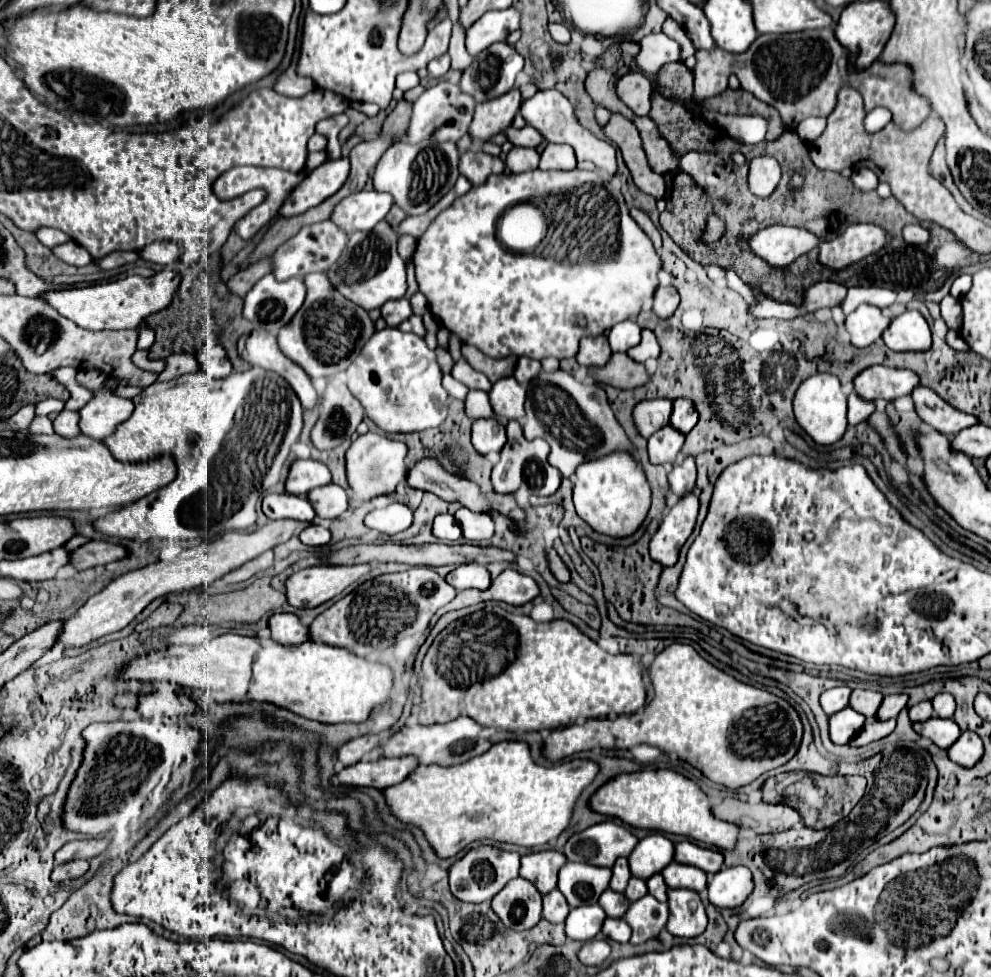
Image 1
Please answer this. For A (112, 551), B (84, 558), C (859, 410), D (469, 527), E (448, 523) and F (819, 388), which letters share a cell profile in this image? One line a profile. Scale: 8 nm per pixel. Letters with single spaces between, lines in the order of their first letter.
A B
C
D
E
F

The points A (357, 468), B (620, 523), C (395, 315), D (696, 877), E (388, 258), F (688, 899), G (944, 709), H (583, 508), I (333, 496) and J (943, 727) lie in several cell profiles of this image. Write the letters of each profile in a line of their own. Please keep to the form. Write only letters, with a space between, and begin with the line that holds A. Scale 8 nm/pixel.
A
B H
C
D
E
F
G
I
J

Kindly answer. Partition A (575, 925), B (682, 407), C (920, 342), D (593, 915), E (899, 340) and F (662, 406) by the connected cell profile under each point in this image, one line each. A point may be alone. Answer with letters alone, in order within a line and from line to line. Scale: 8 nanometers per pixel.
A D
B
C E
F

